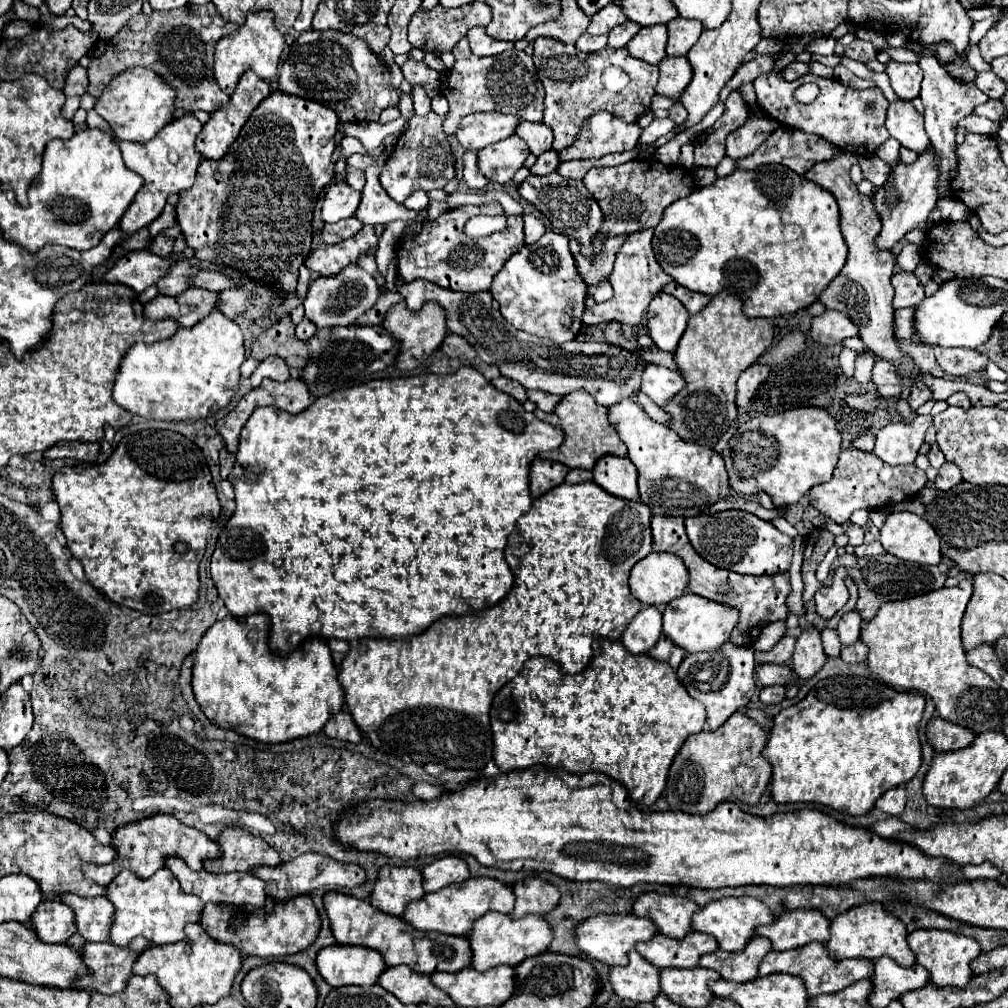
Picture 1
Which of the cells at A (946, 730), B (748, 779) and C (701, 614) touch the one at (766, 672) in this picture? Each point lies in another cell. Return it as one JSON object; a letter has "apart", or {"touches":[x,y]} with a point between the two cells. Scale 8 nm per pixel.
{"A":"apart","B":"apart","C":"apart"}

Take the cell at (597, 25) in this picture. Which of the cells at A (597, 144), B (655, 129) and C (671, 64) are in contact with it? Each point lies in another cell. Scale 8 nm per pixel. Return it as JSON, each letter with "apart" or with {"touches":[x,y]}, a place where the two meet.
{"A":"apart","B":"apart","C":"apart"}

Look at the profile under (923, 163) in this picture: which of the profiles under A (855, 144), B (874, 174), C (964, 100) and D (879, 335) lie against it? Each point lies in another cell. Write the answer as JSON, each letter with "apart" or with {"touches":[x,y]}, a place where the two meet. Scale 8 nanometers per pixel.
{"A":"apart","B":{"touches":[886,180]},"C":{"touches":[938,171]},"D":{"touches":[880,226]}}

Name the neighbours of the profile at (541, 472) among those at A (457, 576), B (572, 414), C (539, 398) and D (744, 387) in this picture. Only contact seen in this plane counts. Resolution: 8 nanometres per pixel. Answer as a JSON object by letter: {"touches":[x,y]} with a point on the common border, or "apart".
{"A":{"touches":[529,479]},"B":{"touches":[556,461]},"C":"apart","D":"apart"}

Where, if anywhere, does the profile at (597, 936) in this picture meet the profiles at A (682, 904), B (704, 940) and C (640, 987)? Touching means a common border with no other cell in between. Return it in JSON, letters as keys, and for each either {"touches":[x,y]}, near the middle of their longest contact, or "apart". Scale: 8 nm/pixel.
{"A":{"touches":[649,918]},"B":{"touches":[646,940]},"C":{"touches":[628,960]}}

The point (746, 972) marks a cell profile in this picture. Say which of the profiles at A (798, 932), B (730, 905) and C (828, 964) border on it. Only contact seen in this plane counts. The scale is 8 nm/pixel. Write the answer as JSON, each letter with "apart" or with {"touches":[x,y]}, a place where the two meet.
{"A":{"touches":[767,938]},"B":{"touches":[744,948]},"C":{"touches":[761,961]}}

